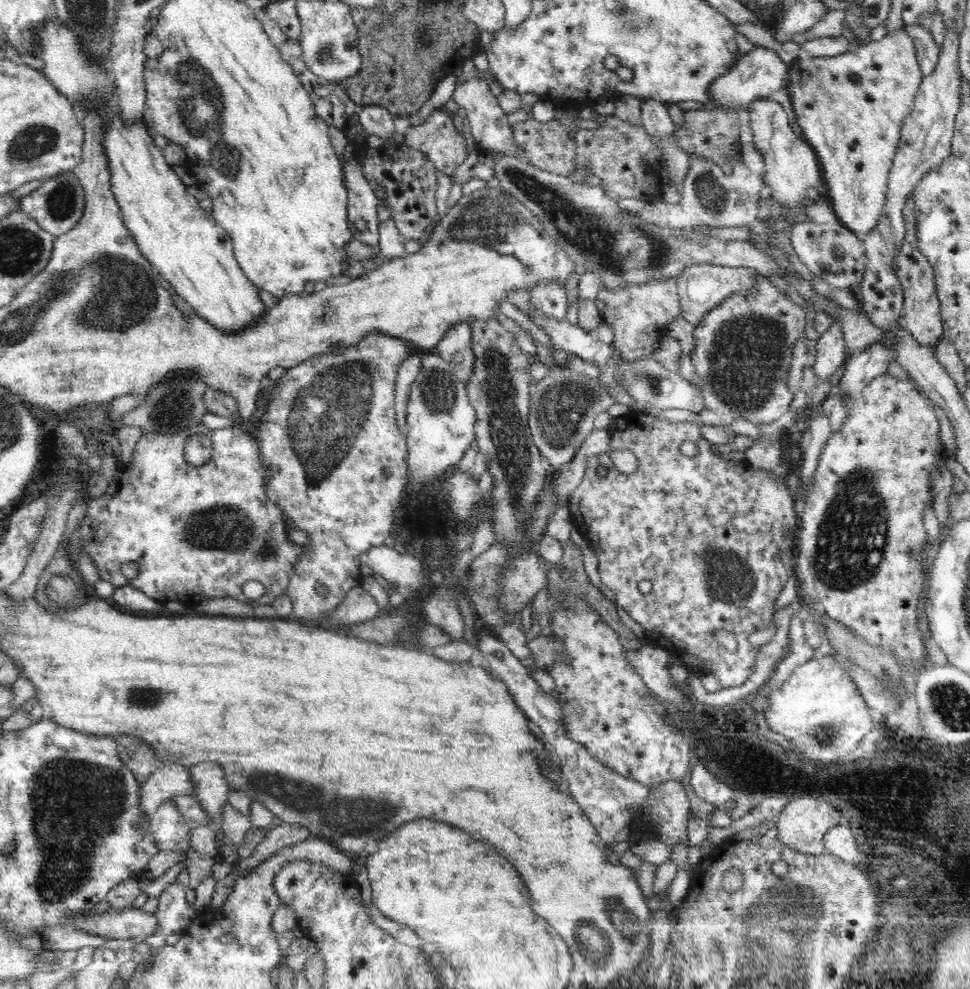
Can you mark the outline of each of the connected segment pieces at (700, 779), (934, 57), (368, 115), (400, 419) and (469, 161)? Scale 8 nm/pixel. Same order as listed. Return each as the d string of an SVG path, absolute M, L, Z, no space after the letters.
M697 763L690 768L690 784L700 800L713 810L718 804L730 801L736 793L714 773L708 771L704 763Z
M906 24L904 27L906 27L906 31L910 33L910 37L914 39L916 58L918 59L924 76L932 74L939 61L939 52L941 48L936 45L928 28L924 28L920 25L916 26L914 24Z
M362 106L359 108L360 125L367 137L375 135L384 141L392 141L396 133L395 117L382 106Z
M410 354L398 368L396 387L394 388L394 410L396 411L396 425L403 434L409 430L406 422L406 408L412 385L421 371L420 354Z
M475 148L464 160L464 163L455 171L456 182L464 185L472 178L483 181L490 180L495 176L496 156L505 156L500 152Z

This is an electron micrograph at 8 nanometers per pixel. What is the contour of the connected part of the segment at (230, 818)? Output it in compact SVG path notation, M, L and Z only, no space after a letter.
M230 803L224 806L221 828L221 831L224 832L221 840L224 861L231 862L237 859L237 848L251 826L251 820L247 814L238 812Z

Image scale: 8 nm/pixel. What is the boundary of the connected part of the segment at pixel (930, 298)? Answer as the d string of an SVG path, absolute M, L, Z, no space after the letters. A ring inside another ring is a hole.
M904 241L900 252L894 257L894 263L897 279L902 285L905 298L902 318L904 318L906 328L921 345L936 345L936 342L942 337L944 325L942 325L940 301L936 293L936 273L930 261L918 248Z

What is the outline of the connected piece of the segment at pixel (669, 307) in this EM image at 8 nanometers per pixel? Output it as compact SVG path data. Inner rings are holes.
M652 278L646 284L630 284L622 290L608 290L604 284L594 301L605 324L609 324L614 333L612 345L621 352L626 360L637 360L651 355L656 340L667 335L667 326L680 316L680 297L674 278Z

